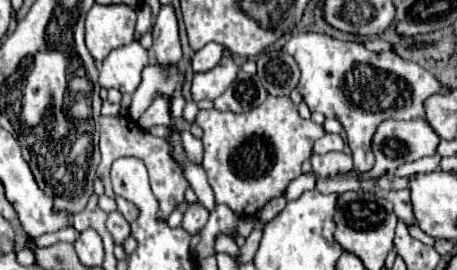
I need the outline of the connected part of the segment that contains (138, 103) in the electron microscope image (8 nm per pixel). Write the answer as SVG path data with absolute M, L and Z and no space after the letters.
M148 64L142 72L142 82L132 94L132 104L130 104L130 116L138 120L146 106L150 106L154 94L174 94L176 86L182 82L182 72L176 66L158 66L158 64Z

